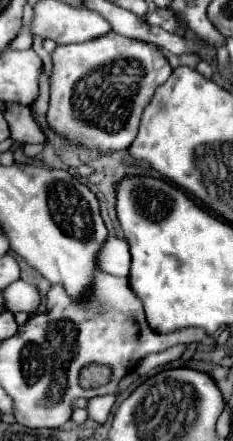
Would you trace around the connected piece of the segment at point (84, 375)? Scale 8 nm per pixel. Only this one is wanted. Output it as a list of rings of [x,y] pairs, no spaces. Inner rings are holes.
[[[89,364],[81,370],[79,382],[83,388],[97,388],[101,384],[107,384],[111,378],[111,370],[107,366],[99,366],[99,364]]]

